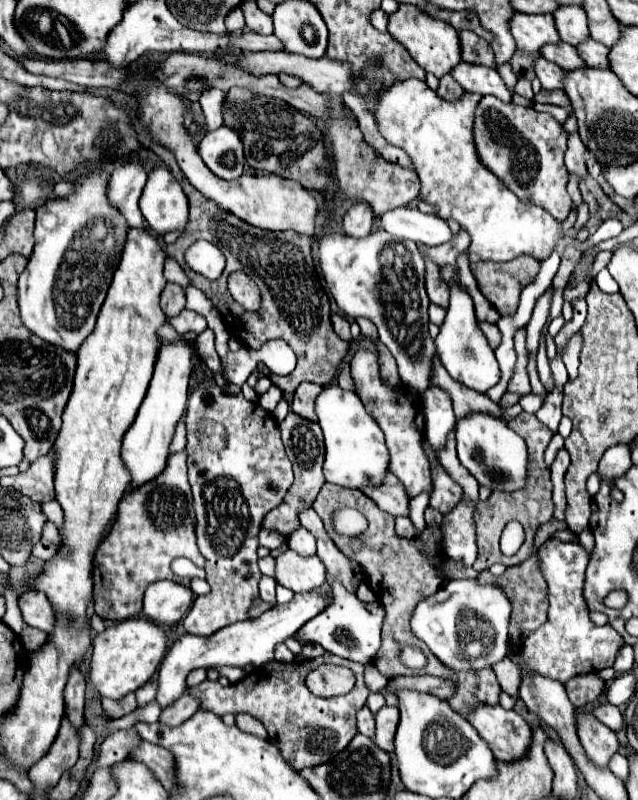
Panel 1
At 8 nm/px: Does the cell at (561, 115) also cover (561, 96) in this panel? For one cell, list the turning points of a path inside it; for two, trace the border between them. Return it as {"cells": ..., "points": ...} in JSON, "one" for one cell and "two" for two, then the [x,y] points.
{"cells":"two","points":[[532,102],[542,104],[553,104],[558,105],[559,107],[564,107],[565,109],[570,109]]}

